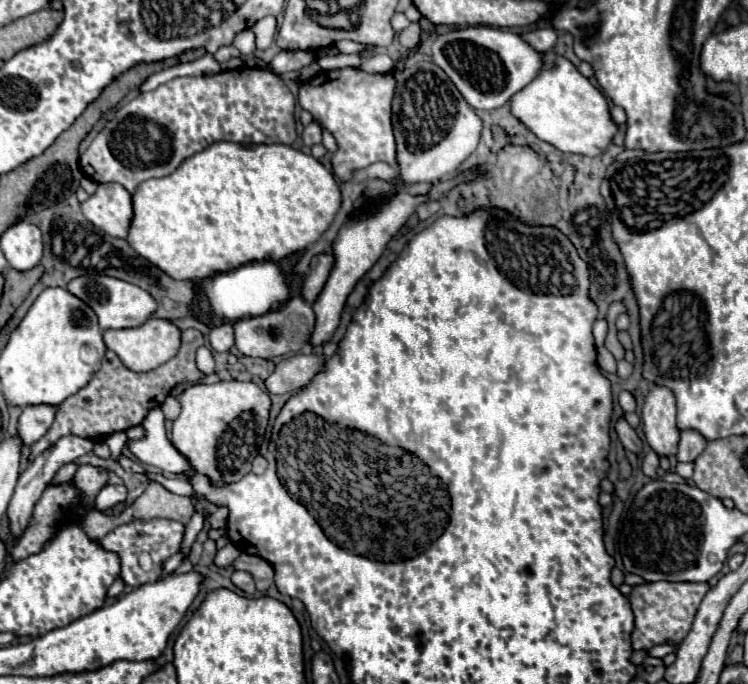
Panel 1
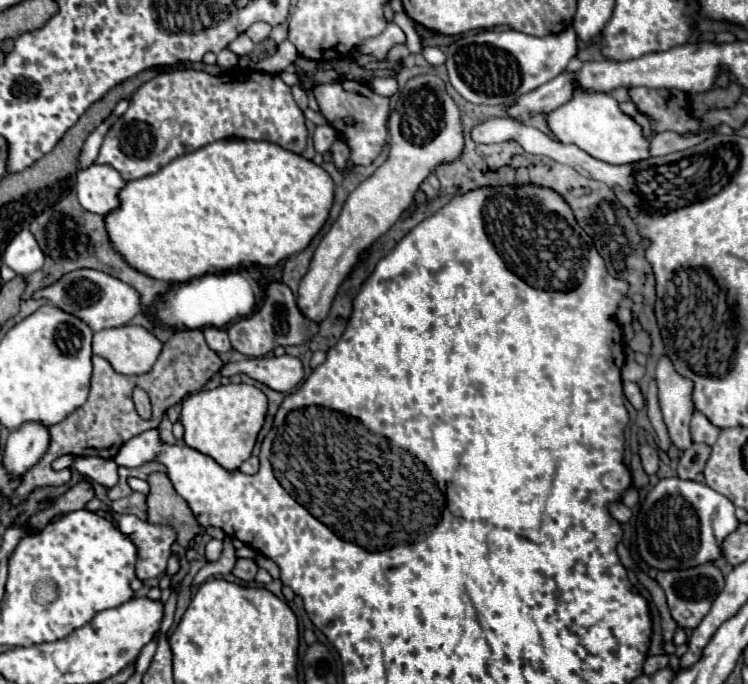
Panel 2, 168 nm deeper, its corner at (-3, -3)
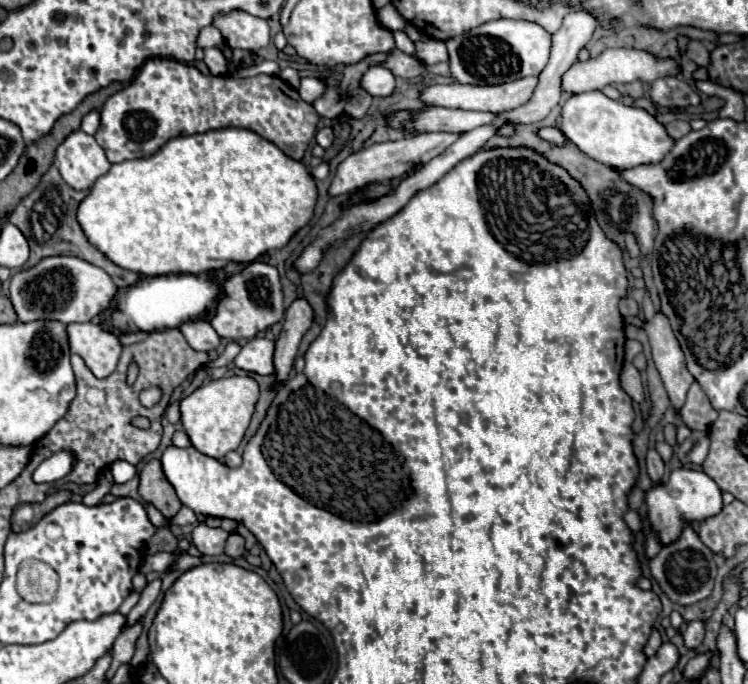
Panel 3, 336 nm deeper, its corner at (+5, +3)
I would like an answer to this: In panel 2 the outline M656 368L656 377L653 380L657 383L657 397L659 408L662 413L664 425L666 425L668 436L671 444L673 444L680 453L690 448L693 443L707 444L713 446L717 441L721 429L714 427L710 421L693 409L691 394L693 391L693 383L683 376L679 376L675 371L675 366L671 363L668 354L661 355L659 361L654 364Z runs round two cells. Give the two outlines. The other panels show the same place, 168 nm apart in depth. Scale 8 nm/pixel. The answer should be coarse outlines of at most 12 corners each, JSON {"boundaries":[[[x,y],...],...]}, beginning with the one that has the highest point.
{"boundaries":[[[666,353],[653,368],[671,444],[693,444],[693,383],[676,373]],[[694,411],[689,425],[692,443],[711,447],[721,429]]]}

